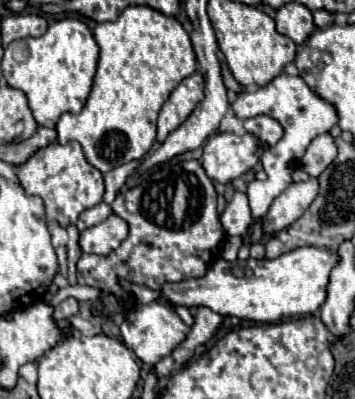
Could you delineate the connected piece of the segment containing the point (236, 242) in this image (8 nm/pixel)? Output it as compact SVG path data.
M234 236L234 238L226 238L226 242L224 242L224 248L222 248L222 258L224 260L234 260L236 258L236 254L238 254L238 248L242 246L242 240L238 238L238 236Z

